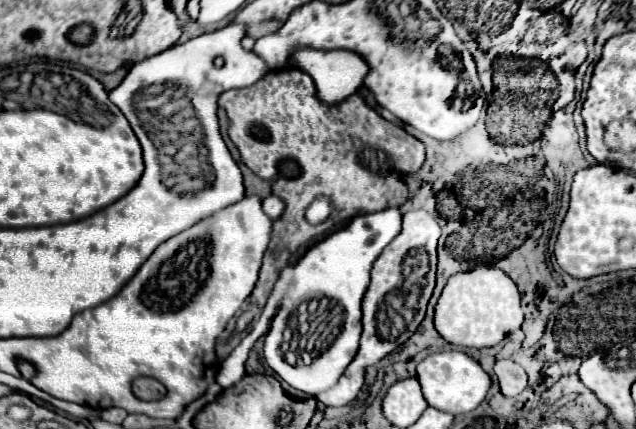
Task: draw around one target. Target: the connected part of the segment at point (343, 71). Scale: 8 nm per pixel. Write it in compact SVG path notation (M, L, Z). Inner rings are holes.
M295 50L291 60L297 64L297 68L301 68L313 78L313 82L317 84L319 100L329 106L339 104L339 100L345 100L347 96L355 94L367 74L367 64L363 62L363 58L349 50Z

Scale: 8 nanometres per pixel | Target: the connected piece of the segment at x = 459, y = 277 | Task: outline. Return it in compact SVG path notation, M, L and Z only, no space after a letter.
M487 262L476 265L469 272L455 274L447 280L437 304L433 324L435 330L453 346L463 348L489 348L499 344L507 334L521 328L523 310L519 308L521 296L515 282L501 270L491 268Z

